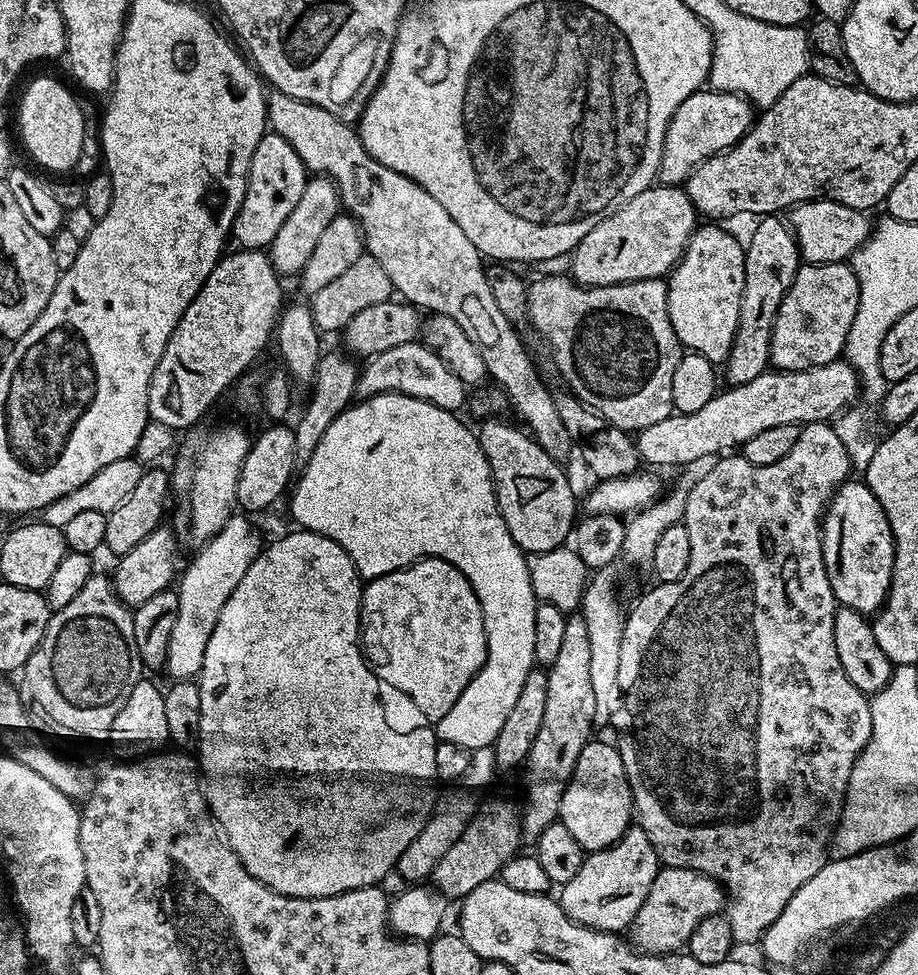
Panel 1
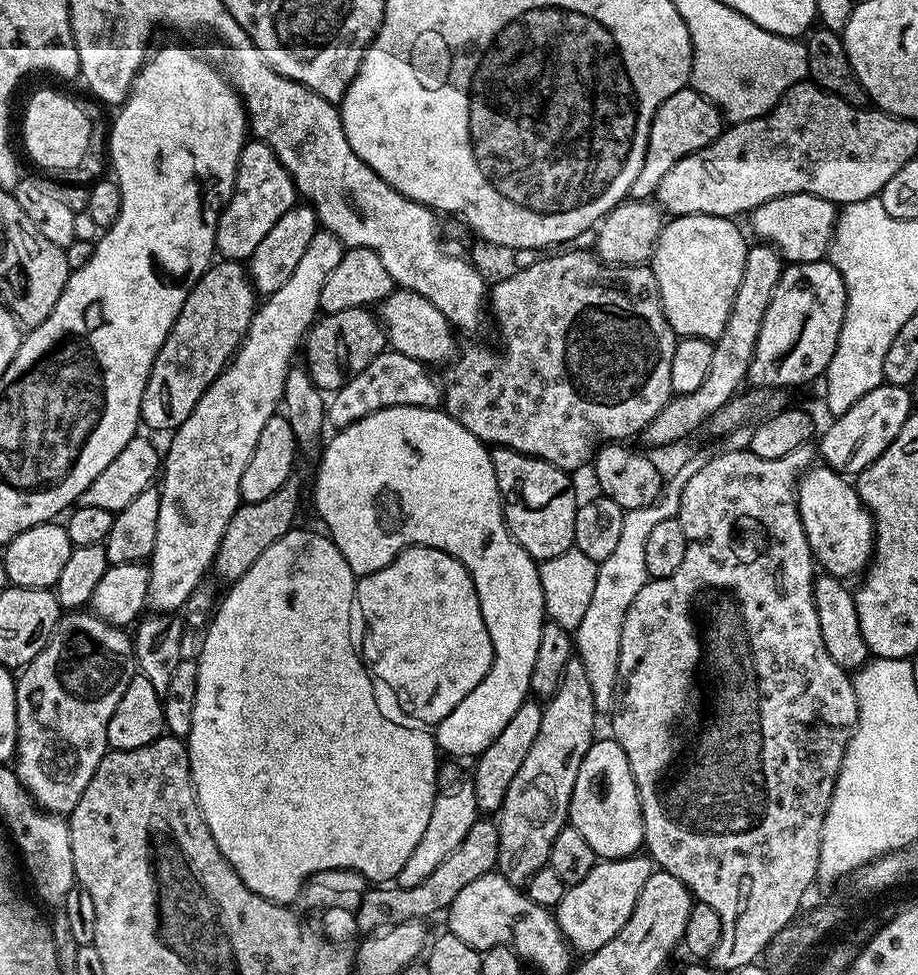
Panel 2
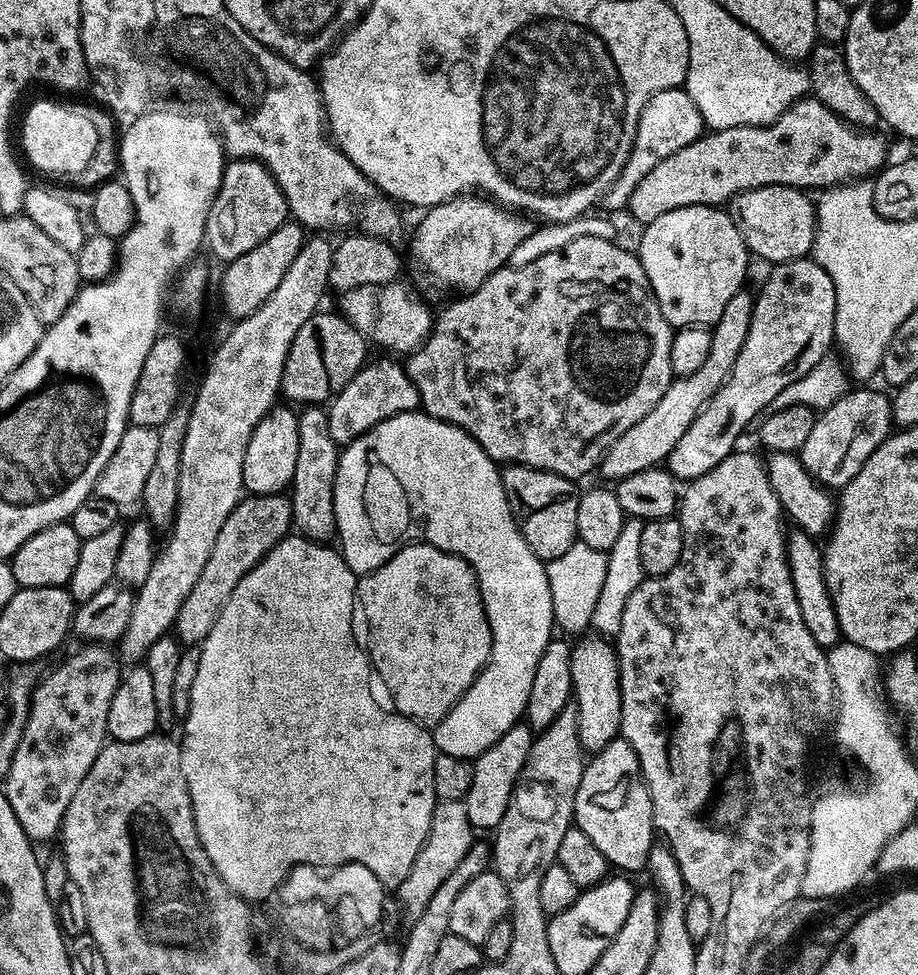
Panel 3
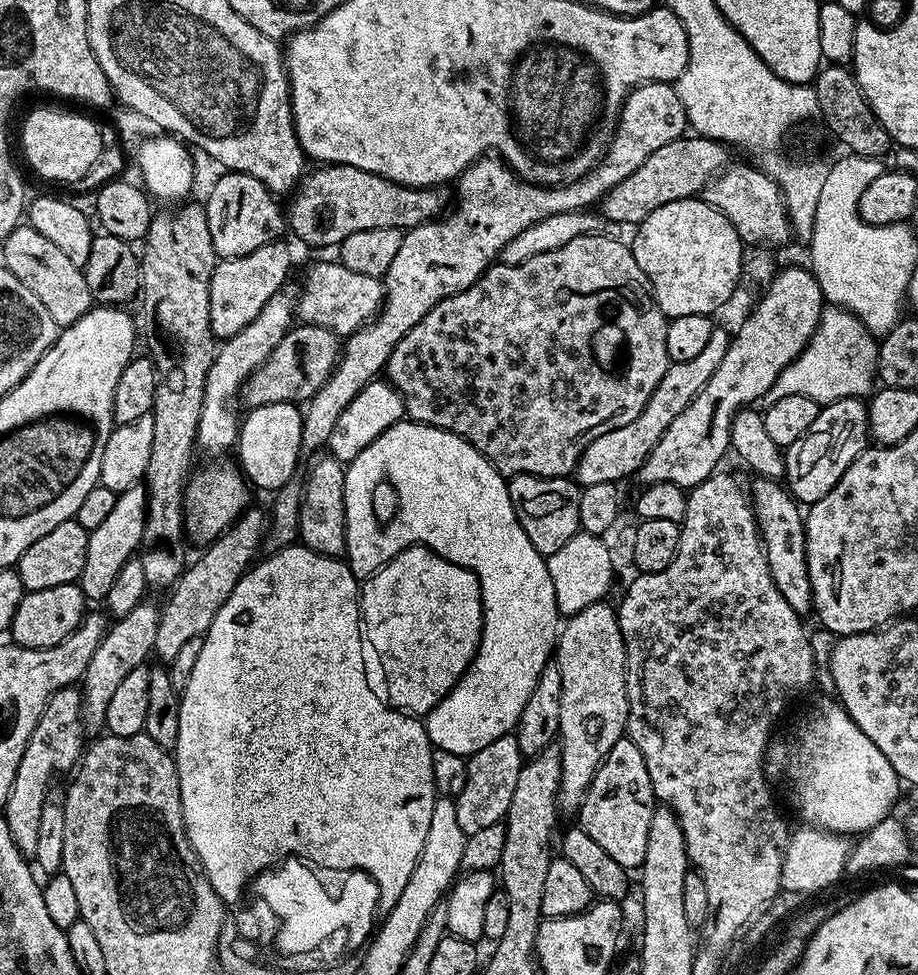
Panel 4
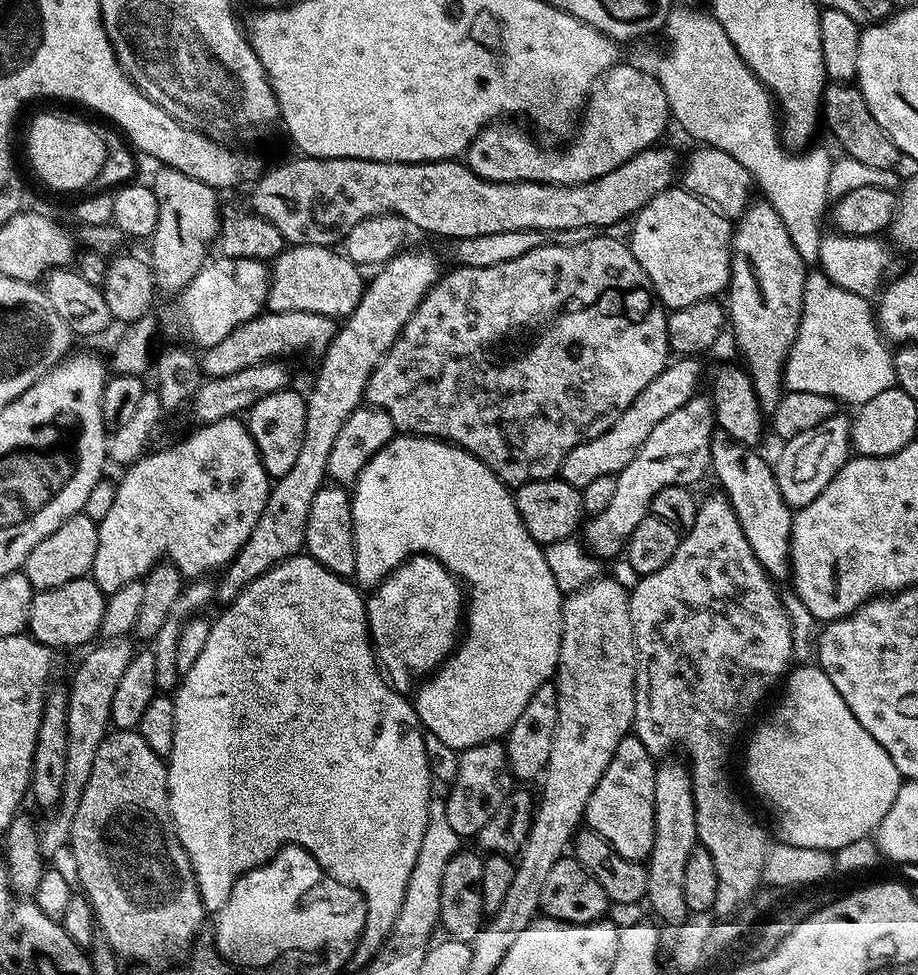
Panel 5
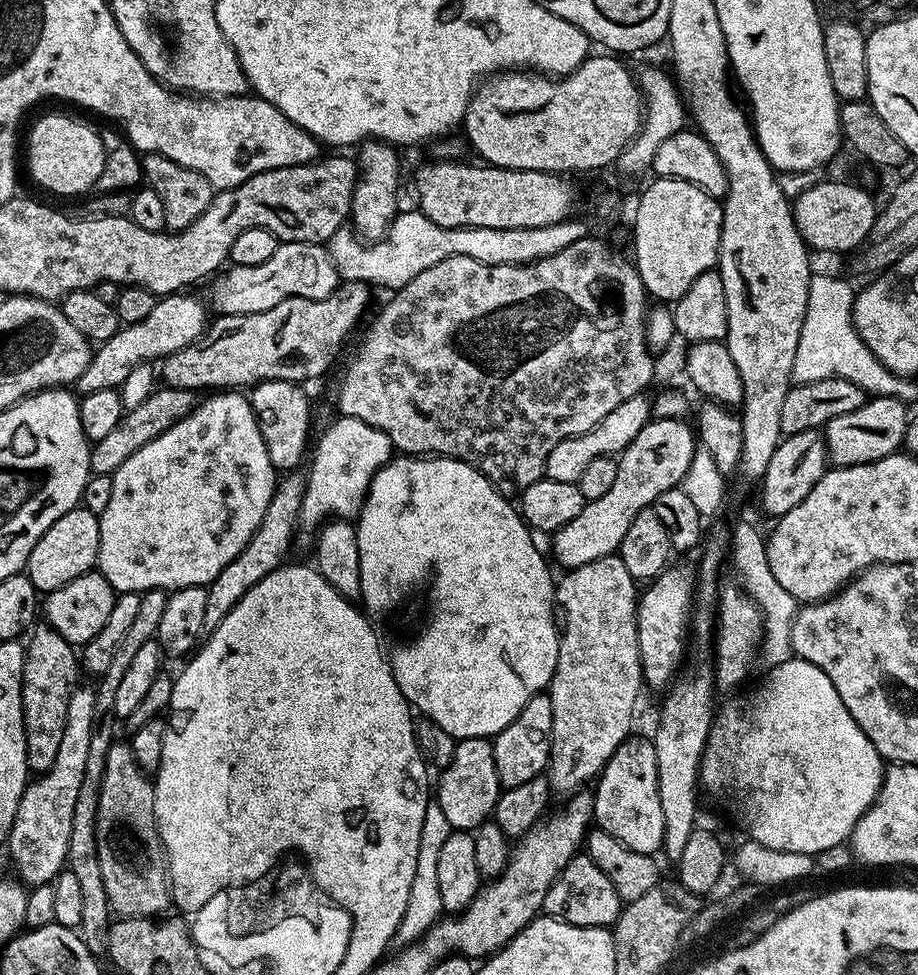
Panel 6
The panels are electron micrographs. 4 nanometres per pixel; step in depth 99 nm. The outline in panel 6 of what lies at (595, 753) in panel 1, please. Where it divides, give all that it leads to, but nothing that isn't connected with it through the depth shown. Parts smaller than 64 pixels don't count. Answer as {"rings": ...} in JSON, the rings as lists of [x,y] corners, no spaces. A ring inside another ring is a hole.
{"rings":[[[629,735],[601,770],[594,784],[592,814],[595,827],[618,838],[622,846],[651,856],[664,847],[666,822],[662,818],[662,801],[658,798],[658,758],[654,746],[647,735],[636,735]]]}

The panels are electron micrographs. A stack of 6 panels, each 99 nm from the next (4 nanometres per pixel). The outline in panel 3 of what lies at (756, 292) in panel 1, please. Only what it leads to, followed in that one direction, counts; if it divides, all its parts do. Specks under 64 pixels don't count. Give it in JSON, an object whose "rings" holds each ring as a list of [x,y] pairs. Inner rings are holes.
{"rings":[[[741,290],[726,302],[726,310],[722,310],[722,318],[711,325],[710,331],[710,355],[706,362],[702,362],[699,370],[689,376],[677,376],[672,379],[666,394],[658,398],[654,410],[644,415],[639,422],[634,422],[622,438],[610,445],[604,452],[598,465],[599,475],[604,475],[608,482],[615,482],[622,478],[630,478],[630,474],[638,474],[638,470],[650,470],[663,465],[667,461],[670,450],[678,446],[678,438],[686,434],[686,429],[694,418],[698,418],[701,410],[707,406],[708,400],[726,382],[734,361],[738,358],[738,350],[742,350],[742,342],[746,342],[746,333],[750,330],[750,318],[752,317],[753,293]]]}

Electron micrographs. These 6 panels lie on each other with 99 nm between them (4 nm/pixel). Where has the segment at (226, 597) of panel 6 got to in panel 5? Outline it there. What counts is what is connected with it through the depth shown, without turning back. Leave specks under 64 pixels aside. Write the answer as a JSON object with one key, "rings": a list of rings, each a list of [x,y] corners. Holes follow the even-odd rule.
{"rings":[[[430,249],[408,251],[401,250],[393,260],[379,265],[377,272],[380,273],[365,283],[358,306],[337,327],[330,346],[319,357],[316,381],[306,392],[306,434],[302,434],[298,459],[287,474],[275,477],[268,490],[266,506],[262,506],[262,515],[258,517],[254,530],[250,530],[250,538],[246,538],[242,550],[238,550],[236,557],[219,573],[220,581],[215,581],[214,596],[217,601],[221,600],[221,605],[231,604],[275,564],[304,552],[306,518],[310,518],[314,494],[318,494],[320,487],[329,479],[330,450],[338,439],[338,433],[342,426],[346,426],[346,418],[361,407],[370,374],[378,362],[382,362],[390,346],[394,346],[398,334],[410,320],[410,314],[418,310],[424,295],[442,275],[440,260]]]}

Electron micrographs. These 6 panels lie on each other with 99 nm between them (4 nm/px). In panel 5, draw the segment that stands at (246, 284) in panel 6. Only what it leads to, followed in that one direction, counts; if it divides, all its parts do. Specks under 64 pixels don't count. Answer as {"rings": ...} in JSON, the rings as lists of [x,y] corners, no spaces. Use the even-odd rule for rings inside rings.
{"rings":[[[298,244],[285,247],[284,251],[276,257],[270,268],[270,283],[268,286],[269,312],[293,312],[302,310],[310,314],[322,314],[333,318],[346,318],[358,306],[364,293],[365,277],[360,277],[361,269],[353,264],[343,251],[335,247],[314,246],[313,244]]]}

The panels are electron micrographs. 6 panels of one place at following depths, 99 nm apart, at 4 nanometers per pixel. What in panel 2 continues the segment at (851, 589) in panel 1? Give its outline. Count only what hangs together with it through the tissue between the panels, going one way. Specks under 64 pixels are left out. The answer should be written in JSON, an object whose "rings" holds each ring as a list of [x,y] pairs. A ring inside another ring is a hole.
{"rings":[[[813,466],[804,469],[796,482],[796,505],[802,522],[802,530],[806,530],[806,542],[812,551],[812,559],[817,565],[820,564],[829,576],[859,577],[867,569],[874,551],[876,530],[872,513],[868,511],[856,493],[856,485],[851,479],[845,478],[833,468],[827,466]]]}

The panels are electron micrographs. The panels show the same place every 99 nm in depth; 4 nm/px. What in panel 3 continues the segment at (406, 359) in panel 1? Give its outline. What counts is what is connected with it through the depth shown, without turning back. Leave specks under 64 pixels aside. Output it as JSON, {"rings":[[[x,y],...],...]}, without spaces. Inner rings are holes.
{"rings":[[[373,359],[365,363],[327,405],[330,438],[334,438],[336,444],[343,446],[354,442],[362,434],[378,426],[378,422],[386,422],[386,418],[394,418],[403,412],[415,412],[420,408],[420,395],[414,382],[410,382],[407,367],[401,361],[400,364],[396,361],[399,359],[388,359],[392,360]]]}

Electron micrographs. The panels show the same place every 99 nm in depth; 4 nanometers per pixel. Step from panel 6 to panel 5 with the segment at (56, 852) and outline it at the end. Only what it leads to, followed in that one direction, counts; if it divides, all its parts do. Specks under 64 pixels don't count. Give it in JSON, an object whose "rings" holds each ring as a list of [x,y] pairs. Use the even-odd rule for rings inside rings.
{"rings":[[[116,636],[112,640],[101,639],[95,646],[89,647],[76,673],[72,676],[72,685],[66,688],[68,693],[68,741],[66,742],[66,774],[64,791],[58,807],[39,825],[40,851],[51,858],[60,847],[68,844],[68,835],[72,825],[72,815],[78,808],[78,798],[90,778],[90,769],[94,767],[94,758],[98,755],[98,746],[102,746],[110,731],[110,706],[114,702],[114,690],[118,690],[118,678],[126,674],[126,666],[134,655],[133,641]]]}

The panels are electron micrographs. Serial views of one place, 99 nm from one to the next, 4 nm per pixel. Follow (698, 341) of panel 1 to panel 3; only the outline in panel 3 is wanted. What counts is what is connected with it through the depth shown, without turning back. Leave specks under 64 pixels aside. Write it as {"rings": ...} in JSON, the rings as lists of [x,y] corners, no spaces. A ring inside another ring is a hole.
{"rings":[[[710,204],[682,206],[678,210],[670,210],[670,214],[662,214],[662,218],[654,218],[654,222],[643,225],[641,232],[644,233],[640,236],[638,255],[642,270],[646,270],[646,278],[650,278],[656,301],[668,323],[673,329],[716,324],[718,318],[722,318],[722,310],[726,310],[726,302],[745,287],[744,275],[750,261],[746,242],[742,234],[738,234],[738,226],[734,226],[727,211]]]}

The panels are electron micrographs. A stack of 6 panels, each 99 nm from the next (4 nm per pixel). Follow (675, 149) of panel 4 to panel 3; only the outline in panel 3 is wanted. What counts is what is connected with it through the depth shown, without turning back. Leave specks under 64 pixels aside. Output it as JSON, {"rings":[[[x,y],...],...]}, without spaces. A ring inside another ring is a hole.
{"rings":[[[809,94],[804,99],[794,102],[780,117],[766,128],[758,126],[734,126],[726,130],[708,130],[700,139],[682,146],[670,158],[662,158],[642,182],[634,188],[634,194],[628,199],[627,215],[632,215],[640,226],[670,214],[682,206],[727,205],[739,192],[754,190],[762,186],[794,186],[805,190],[823,190],[833,185],[848,184],[863,180],[879,173],[885,167],[888,156],[888,144],[876,130],[857,130],[848,124],[834,110],[822,106],[815,96]]]}

